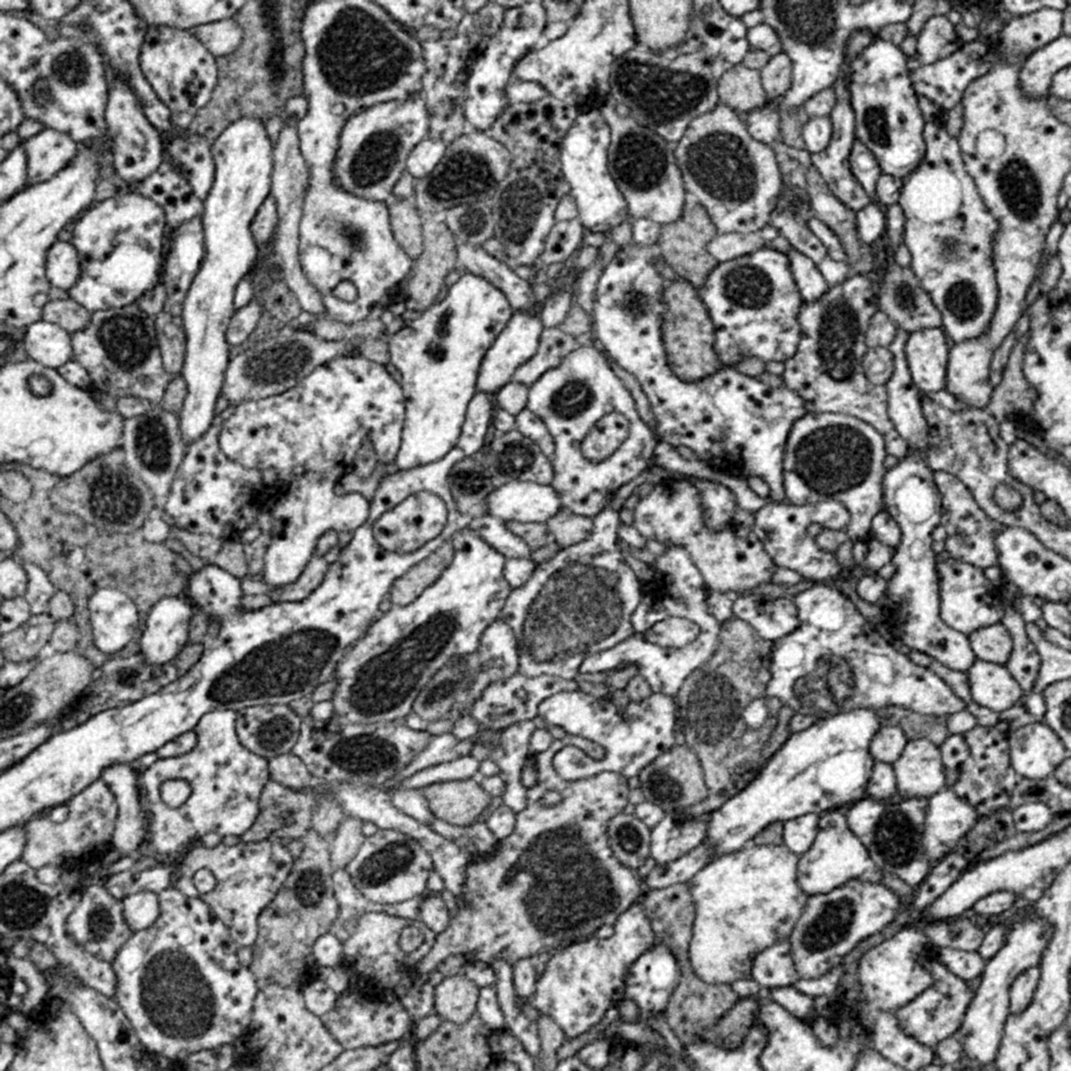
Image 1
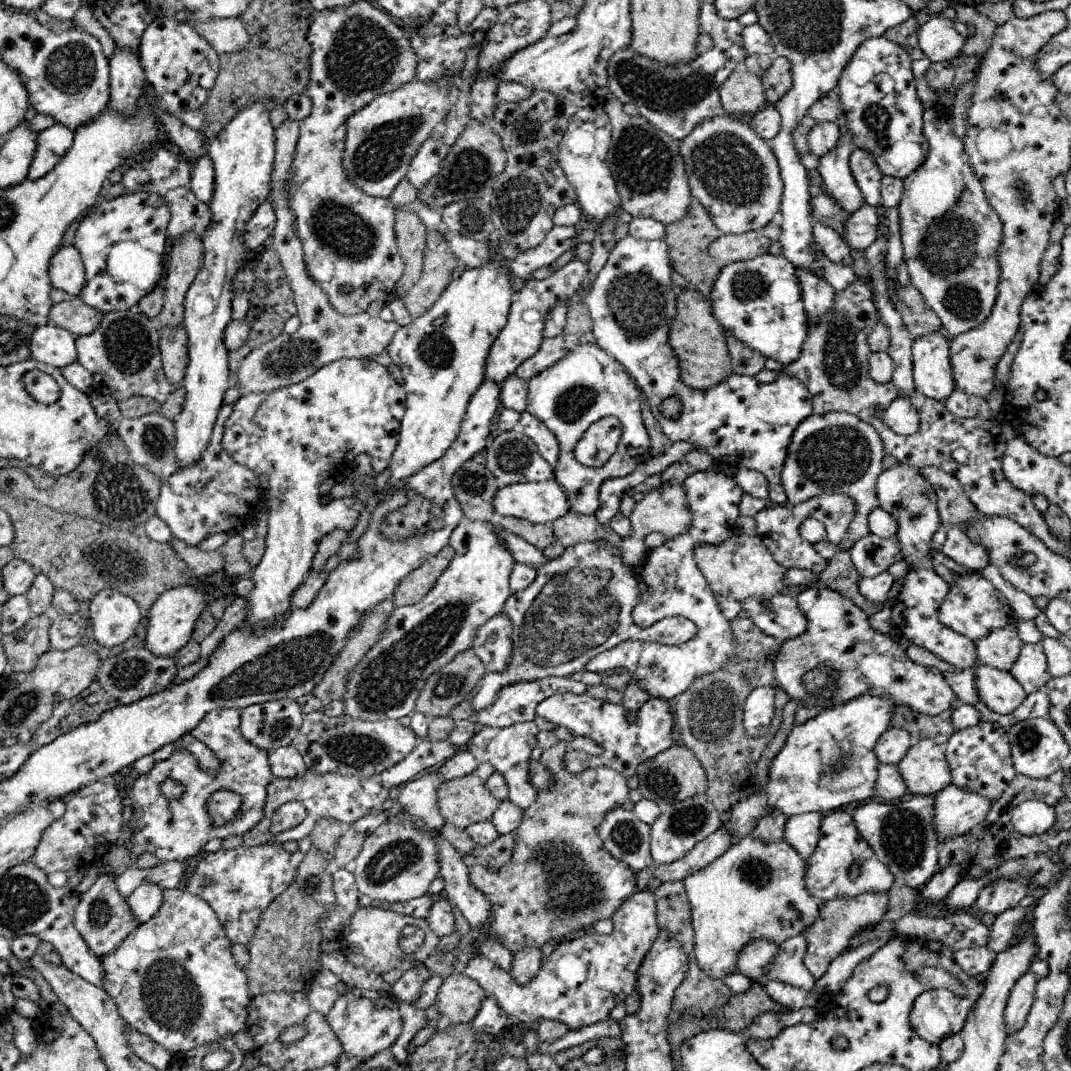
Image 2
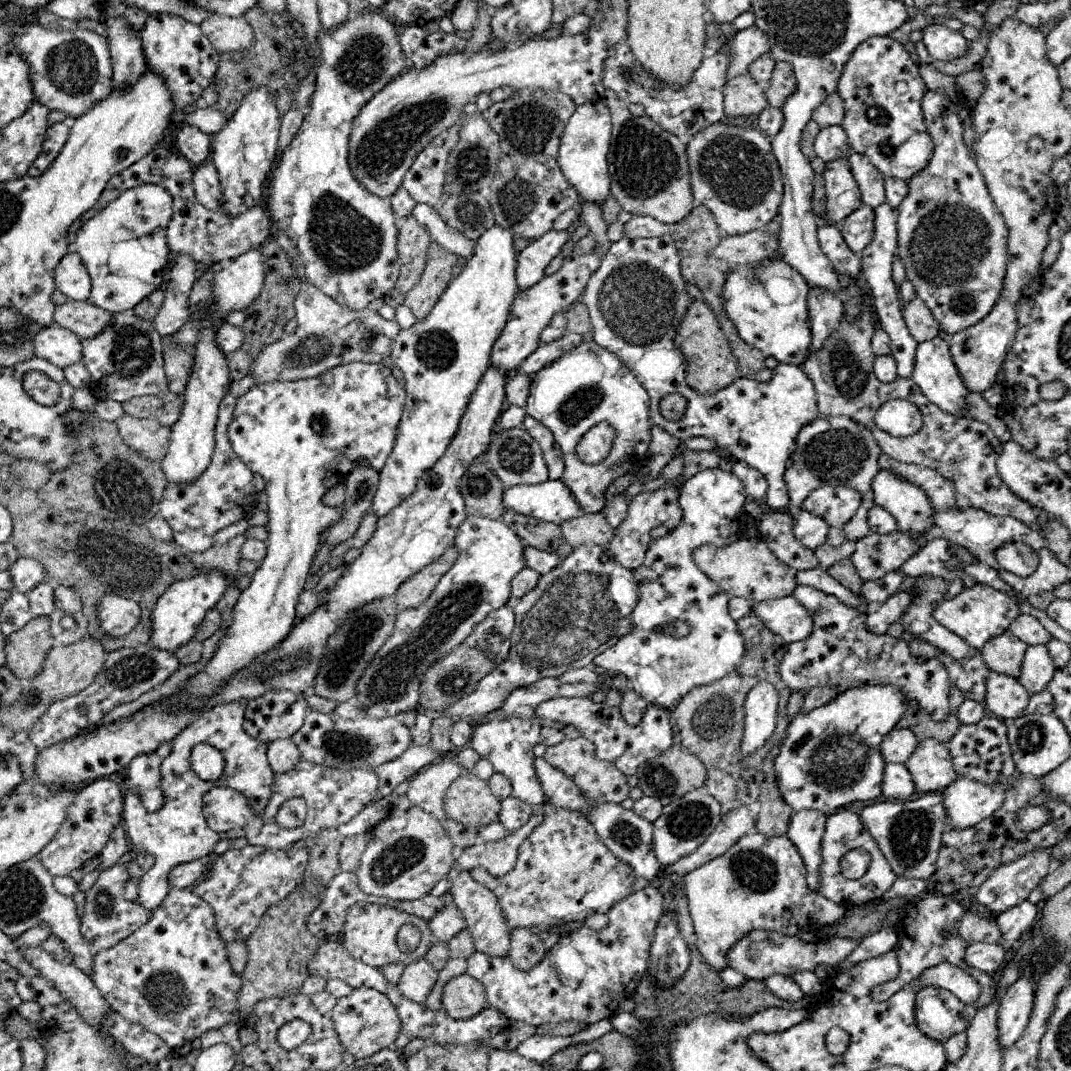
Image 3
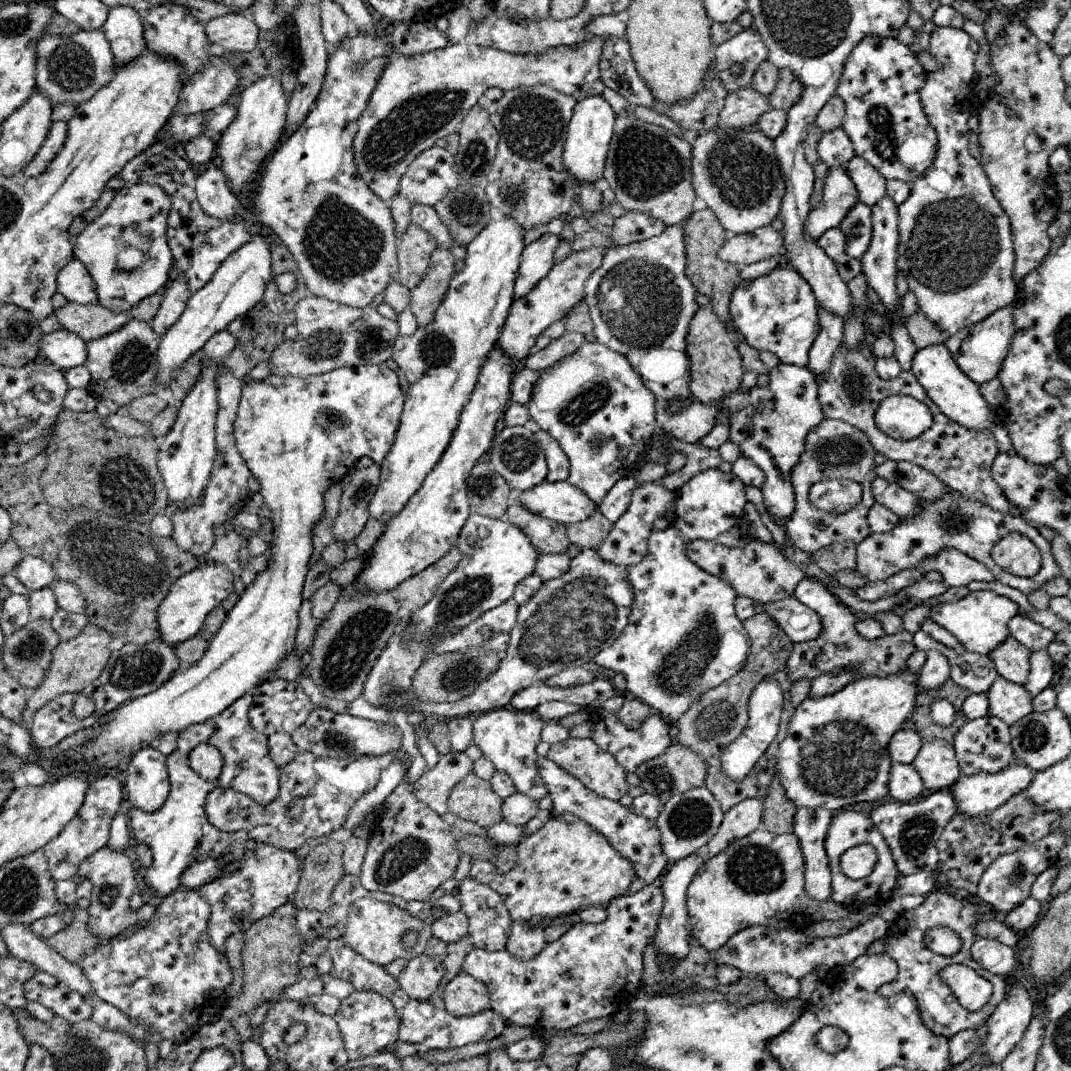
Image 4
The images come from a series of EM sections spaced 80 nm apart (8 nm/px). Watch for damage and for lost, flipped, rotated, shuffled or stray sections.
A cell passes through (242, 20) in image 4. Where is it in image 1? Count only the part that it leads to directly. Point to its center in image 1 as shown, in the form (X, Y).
(225, 37)

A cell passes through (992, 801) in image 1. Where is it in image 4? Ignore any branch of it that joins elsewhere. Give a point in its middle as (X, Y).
(984, 746)

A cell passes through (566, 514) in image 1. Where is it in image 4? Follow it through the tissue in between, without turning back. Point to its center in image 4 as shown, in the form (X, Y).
(589, 534)

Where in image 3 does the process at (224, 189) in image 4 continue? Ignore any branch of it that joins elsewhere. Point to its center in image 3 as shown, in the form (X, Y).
(206, 181)

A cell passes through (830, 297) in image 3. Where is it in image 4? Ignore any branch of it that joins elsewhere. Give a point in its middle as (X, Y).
(831, 329)

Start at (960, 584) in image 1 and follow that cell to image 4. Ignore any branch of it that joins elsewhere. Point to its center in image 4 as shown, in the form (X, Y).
(980, 619)

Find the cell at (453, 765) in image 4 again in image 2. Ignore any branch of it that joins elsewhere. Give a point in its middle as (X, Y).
(419, 797)

